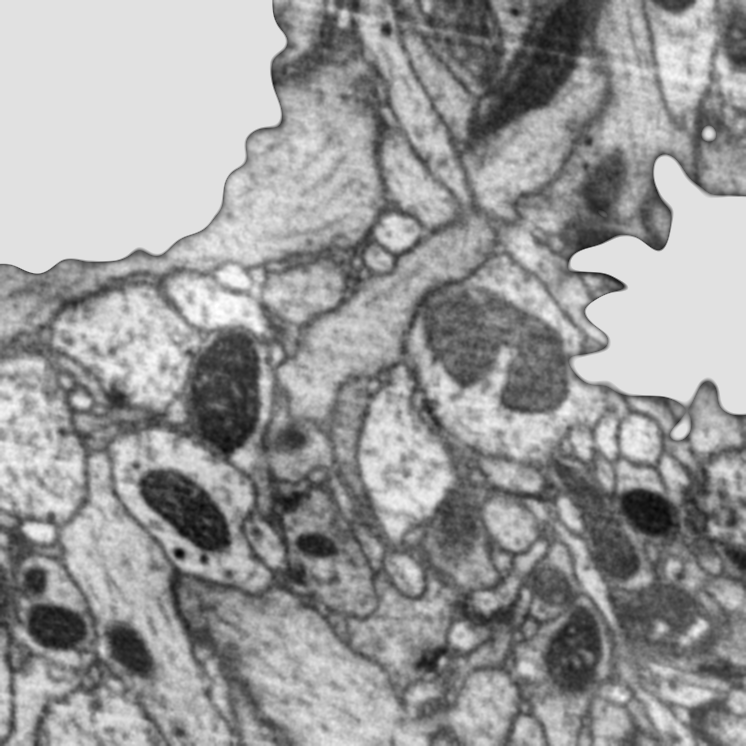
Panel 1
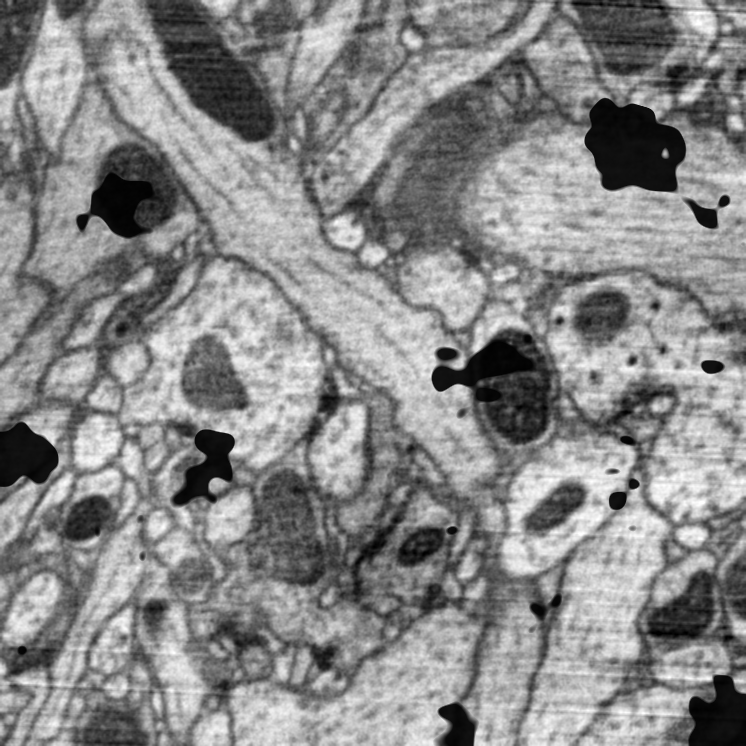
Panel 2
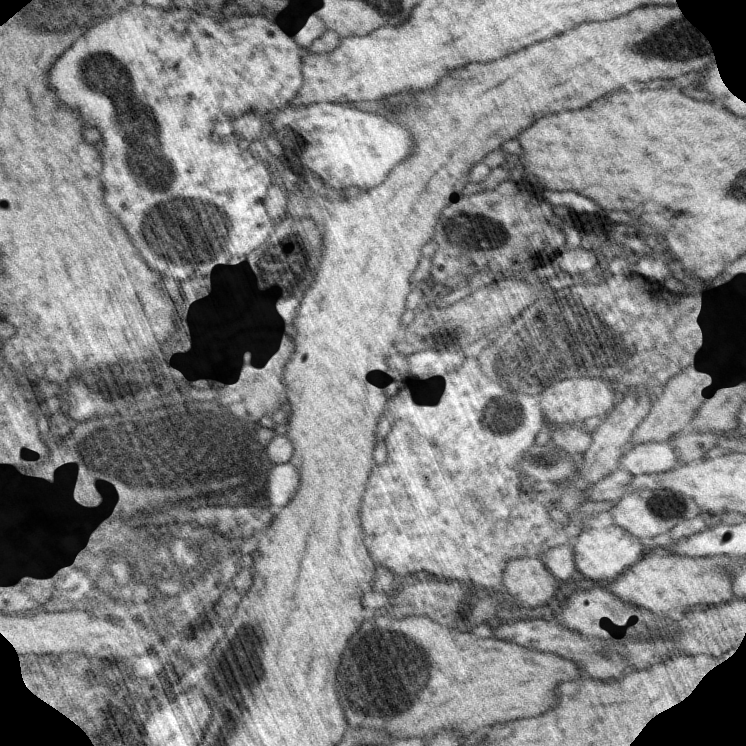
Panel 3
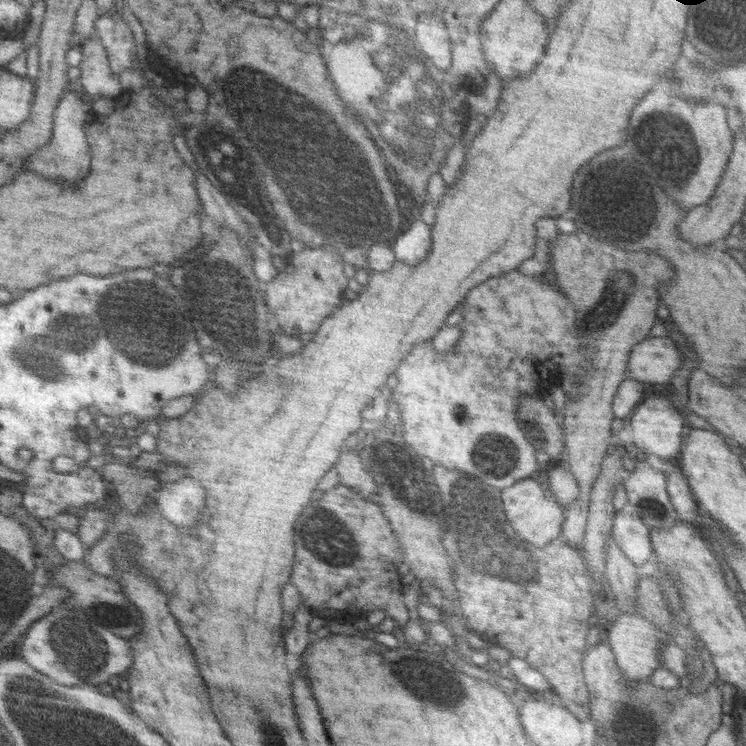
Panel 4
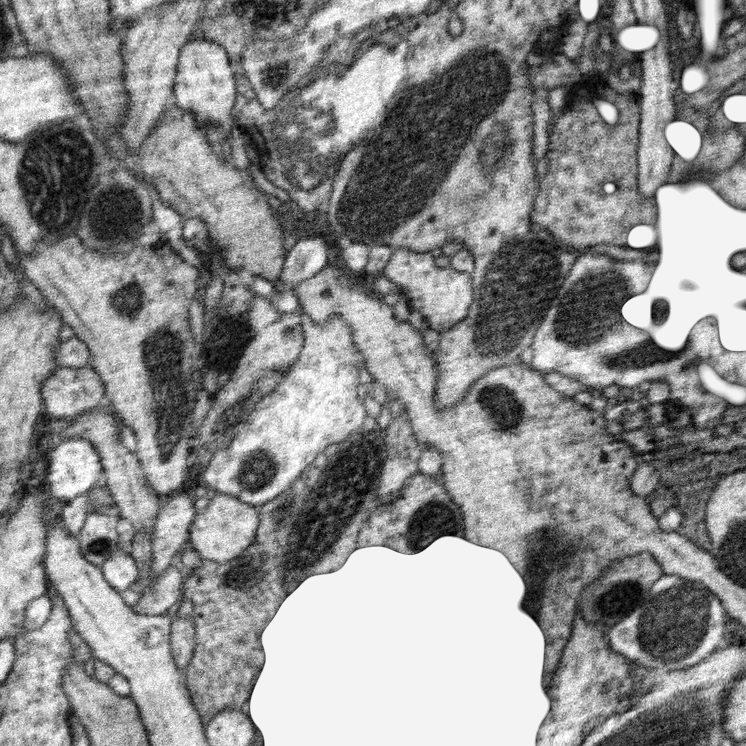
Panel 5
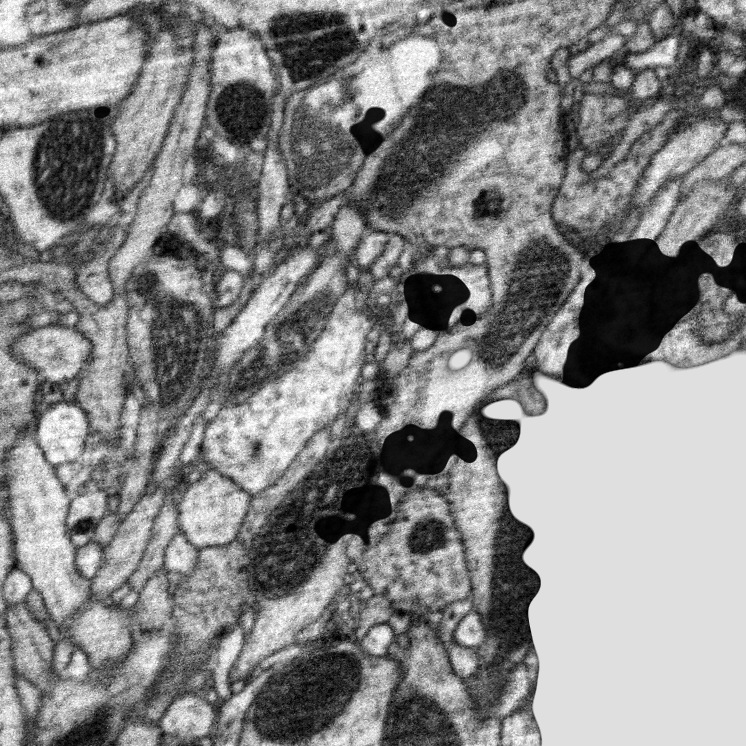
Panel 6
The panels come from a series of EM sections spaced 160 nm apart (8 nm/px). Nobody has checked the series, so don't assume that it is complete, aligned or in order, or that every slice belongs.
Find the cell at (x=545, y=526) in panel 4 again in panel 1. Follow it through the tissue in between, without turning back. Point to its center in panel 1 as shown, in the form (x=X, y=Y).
(x=510, y=525)

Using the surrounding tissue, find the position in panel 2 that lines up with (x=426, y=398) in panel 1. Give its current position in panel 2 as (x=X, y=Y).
(x=319, y=398)

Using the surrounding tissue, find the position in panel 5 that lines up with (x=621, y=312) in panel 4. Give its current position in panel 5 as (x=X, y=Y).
(x=121, y=335)

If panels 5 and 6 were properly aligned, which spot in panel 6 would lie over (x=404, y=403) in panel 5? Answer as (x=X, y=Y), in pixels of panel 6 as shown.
(x=406, y=407)

